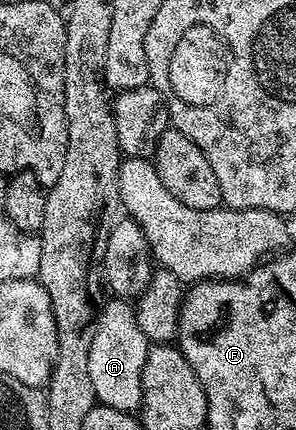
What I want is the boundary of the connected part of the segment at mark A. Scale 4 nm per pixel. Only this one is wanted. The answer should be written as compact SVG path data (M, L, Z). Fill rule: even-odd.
M119 296L112 299L112 302L104 301L97 314L93 344L89 348L89 380L93 380L93 392L102 405L135 412L140 409L143 400L143 365L147 359L149 343L141 328L137 328L134 305Z

